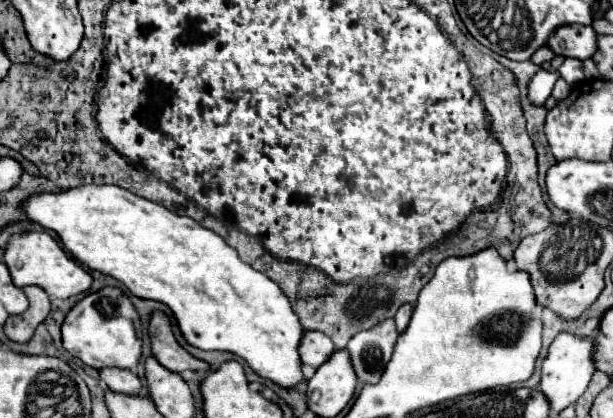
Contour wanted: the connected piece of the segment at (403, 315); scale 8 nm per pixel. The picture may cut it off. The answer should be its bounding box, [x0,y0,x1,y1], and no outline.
[396,305,412,333]

